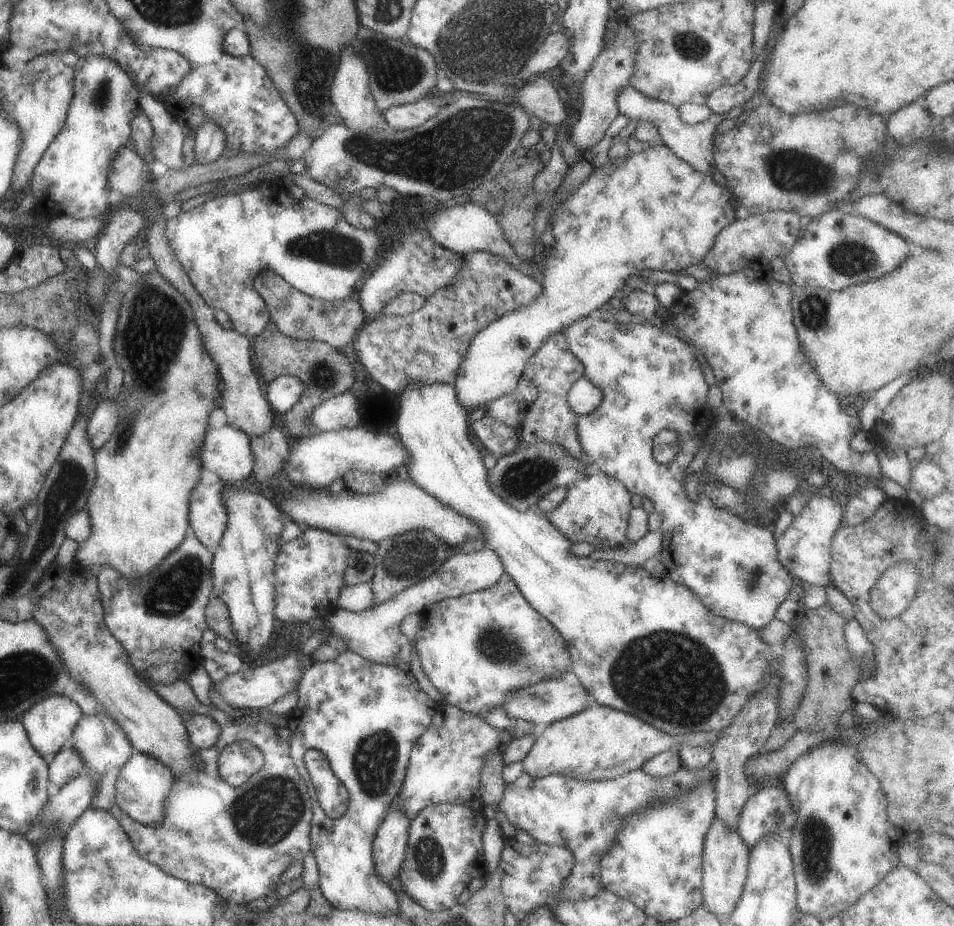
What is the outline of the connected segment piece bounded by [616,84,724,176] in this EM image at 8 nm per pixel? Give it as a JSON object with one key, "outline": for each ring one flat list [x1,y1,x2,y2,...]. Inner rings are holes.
{"outline":[[628,84,618,92,616,107,618,114,622,114,629,119,634,118,637,121,650,122,657,129,661,144,667,146,677,158,689,163,691,168,694,168,697,172,711,176,709,168,714,166,712,160,713,133,719,122,723,120,722,116,724,114,711,113,711,116,703,122,686,125,679,120,678,110,672,104,649,98,638,93]]}

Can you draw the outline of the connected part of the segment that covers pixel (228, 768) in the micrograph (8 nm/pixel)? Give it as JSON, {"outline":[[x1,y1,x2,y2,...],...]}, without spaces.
{"outline":[[237,740,221,749,216,757,216,769,229,786,236,787,261,768,263,759,263,753,257,747]]}

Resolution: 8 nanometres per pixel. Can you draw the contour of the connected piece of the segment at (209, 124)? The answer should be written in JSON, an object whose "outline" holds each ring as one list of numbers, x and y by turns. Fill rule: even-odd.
{"outline":[[205,119,199,123,198,129,192,134,194,137,194,162,210,163,224,150,224,130,215,122]]}

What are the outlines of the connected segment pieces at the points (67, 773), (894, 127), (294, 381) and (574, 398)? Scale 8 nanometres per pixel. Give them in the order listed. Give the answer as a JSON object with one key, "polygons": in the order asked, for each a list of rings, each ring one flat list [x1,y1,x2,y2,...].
{"polygons":[[[69,737,48,764,47,784,50,791,65,786,67,781,80,774,81,767,80,756,77,756,77,753,72,749,71,737]],[[913,101,892,112,884,122,884,128,889,138,907,146,917,139,929,138,933,123,930,114]],[[276,376,264,385,266,401,277,417,299,400,302,390,303,383,294,376]],[[585,376,578,378,567,391,566,403,576,416,583,416,593,412,602,399,602,390,591,384]]]}

